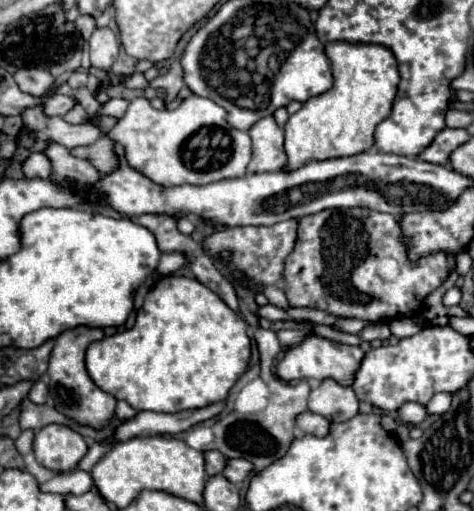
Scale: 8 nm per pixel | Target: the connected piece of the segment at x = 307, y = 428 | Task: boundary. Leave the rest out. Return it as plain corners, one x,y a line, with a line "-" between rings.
311,411
299,413
295,423
303,433
311,433
311,435
317,435
317,437
325,437
327,431
329,431
329,419
321,417
317,413
311,413

